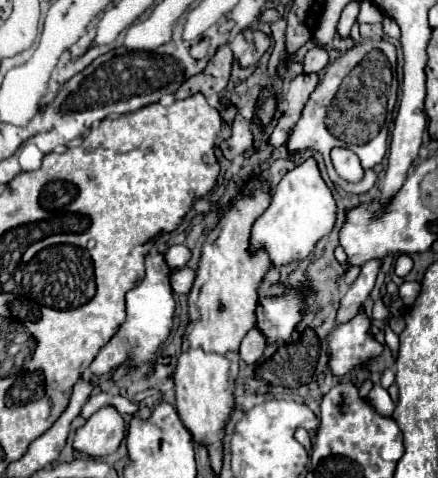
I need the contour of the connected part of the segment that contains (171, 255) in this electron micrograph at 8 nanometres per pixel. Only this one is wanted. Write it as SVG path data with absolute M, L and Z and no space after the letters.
M177 244L177 246L171 246L165 254L165 260L167 264L171 266L171 270L177 270L177 268L183 268L186 266L187 260L191 258L191 252L185 244Z

